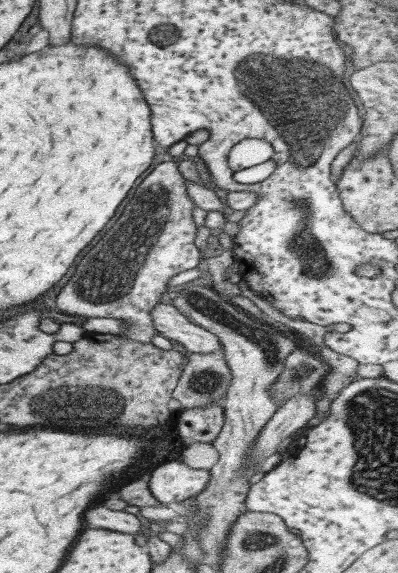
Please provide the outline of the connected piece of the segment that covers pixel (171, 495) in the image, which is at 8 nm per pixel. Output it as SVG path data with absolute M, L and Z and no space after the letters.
M174 461L158 466L148 482L150 493L161 504L182 503L203 492L210 480L208 470L196 469Z

